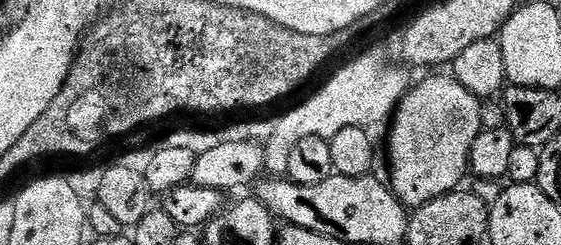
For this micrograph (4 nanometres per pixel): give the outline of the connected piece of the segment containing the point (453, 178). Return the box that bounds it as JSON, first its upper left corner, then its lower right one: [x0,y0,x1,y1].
[388,73,481,209]

